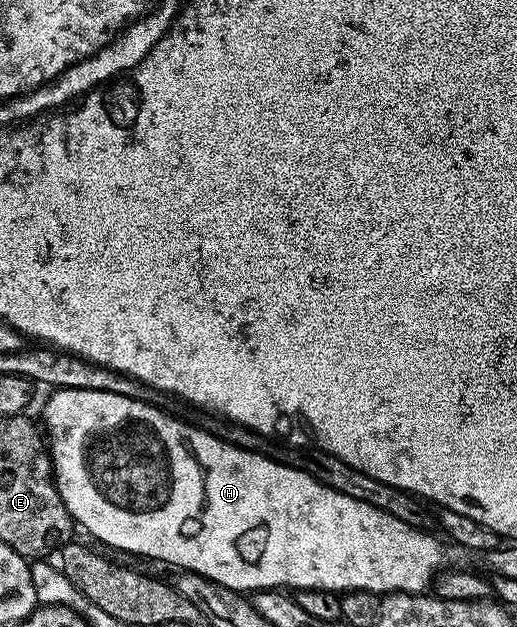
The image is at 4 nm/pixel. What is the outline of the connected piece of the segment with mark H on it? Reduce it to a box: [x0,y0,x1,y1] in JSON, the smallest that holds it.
[43,388,467,594]

